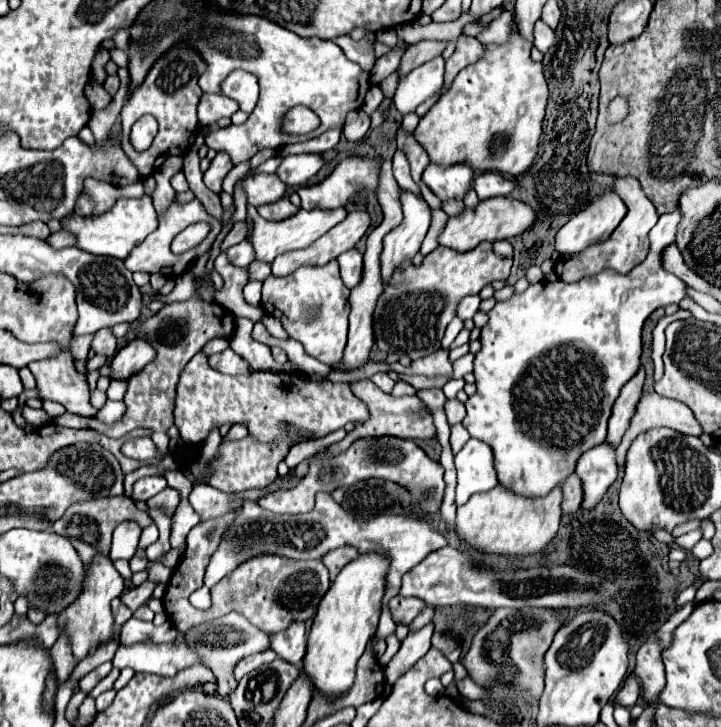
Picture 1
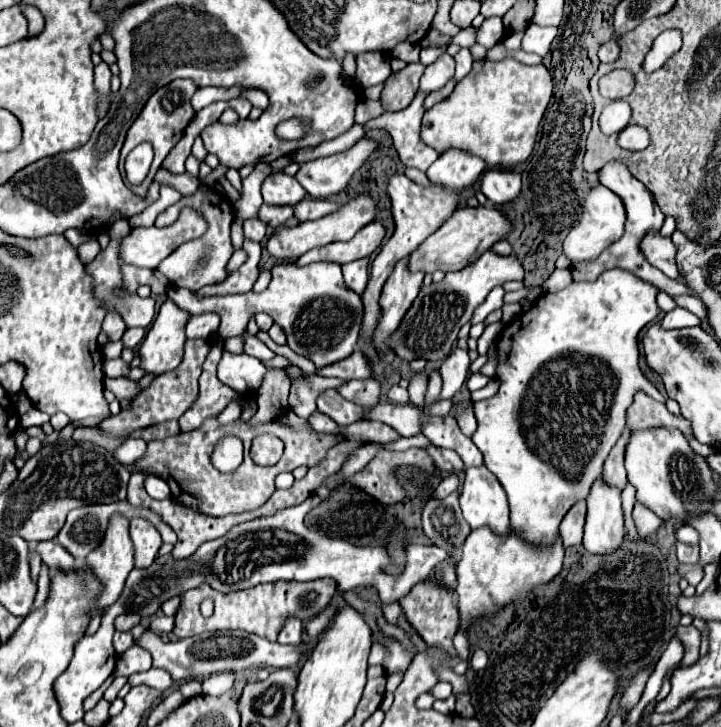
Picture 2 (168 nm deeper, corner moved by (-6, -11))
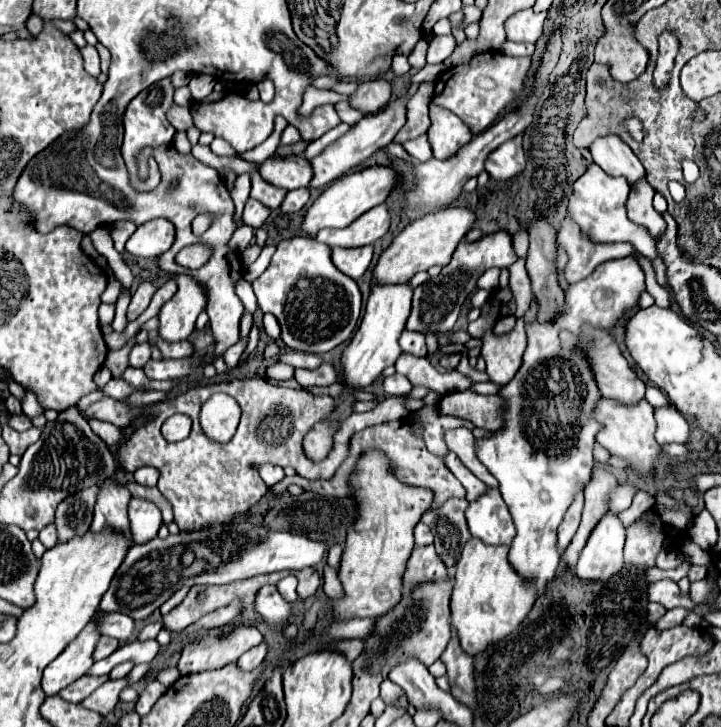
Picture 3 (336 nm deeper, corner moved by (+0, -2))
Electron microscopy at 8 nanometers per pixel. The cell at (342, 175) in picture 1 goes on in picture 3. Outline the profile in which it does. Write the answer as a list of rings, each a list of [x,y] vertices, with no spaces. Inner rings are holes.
[[[299,188],[299,190],[291,190],[287,192],[283,204],[281,204],[281,212],[283,214],[291,214],[291,212],[297,212],[301,210],[305,204],[309,202],[309,190],[307,188]]]

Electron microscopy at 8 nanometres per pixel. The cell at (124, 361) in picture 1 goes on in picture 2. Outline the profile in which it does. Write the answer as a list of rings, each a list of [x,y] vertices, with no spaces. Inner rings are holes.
[[[167,299],[149,329],[145,341],[139,347],[141,367],[147,373],[165,373],[175,369],[183,359],[183,347],[187,341],[185,325],[191,313],[177,307],[171,299]]]

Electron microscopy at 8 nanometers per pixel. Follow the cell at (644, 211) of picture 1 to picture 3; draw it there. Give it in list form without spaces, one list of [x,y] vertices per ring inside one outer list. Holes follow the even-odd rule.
[[[603,136],[593,142],[593,162],[611,176],[627,178],[629,186],[635,186],[645,178],[645,170],[633,150],[619,136]]]

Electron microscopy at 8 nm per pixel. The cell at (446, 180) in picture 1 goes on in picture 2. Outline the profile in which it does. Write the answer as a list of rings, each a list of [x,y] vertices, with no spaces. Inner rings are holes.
[[[447,149],[439,155],[439,159],[427,169],[427,177],[431,183],[441,183],[453,191],[461,191],[477,181],[483,173],[485,161],[461,149]]]

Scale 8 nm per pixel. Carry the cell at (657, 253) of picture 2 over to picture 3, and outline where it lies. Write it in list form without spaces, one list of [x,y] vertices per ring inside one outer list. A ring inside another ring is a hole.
[[[641,180],[637,184],[637,190],[629,194],[627,200],[627,214],[631,218],[631,222],[647,228],[647,232],[651,234],[651,238],[657,242],[663,236],[665,230],[665,220],[663,216],[653,208],[653,194],[655,190]]]

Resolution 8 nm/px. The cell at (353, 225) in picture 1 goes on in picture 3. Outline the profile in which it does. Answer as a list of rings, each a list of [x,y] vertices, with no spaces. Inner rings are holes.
[[[379,204],[379,206],[371,208],[371,212],[359,216],[347,228],[341,228],[341,230],[325,228],[325,230],[321,230],[315,236],[315,240],[323,242],[331,248],[335,248],[335,246],[339,246],[339,248],[357,248],[357,246],[373,244],[387,230],[389,230],[389,212],[387,212],[385,204]]]

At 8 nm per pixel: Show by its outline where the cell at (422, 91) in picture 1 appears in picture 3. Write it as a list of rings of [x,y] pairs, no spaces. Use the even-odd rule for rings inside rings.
[[[435,36],[429,42],[429,52],[427,52],[427,64],[443,64],[449,54],[455,50],[455,38],[453,36]]]

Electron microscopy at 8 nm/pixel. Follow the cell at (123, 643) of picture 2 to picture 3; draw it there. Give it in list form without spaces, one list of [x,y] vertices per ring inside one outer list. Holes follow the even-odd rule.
[[[101,636],[101,640],[97,642],[97,648],[95,648],[95,658],[97,660],[107,658],[109,654],[113,654],[117,650],[117,646],[119,646],[119,640],[115,640],[111,636]]]

